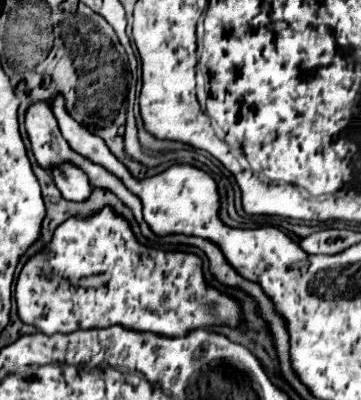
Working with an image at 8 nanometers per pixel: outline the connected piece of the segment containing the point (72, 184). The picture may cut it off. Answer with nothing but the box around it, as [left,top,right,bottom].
[52,163,92,203]

